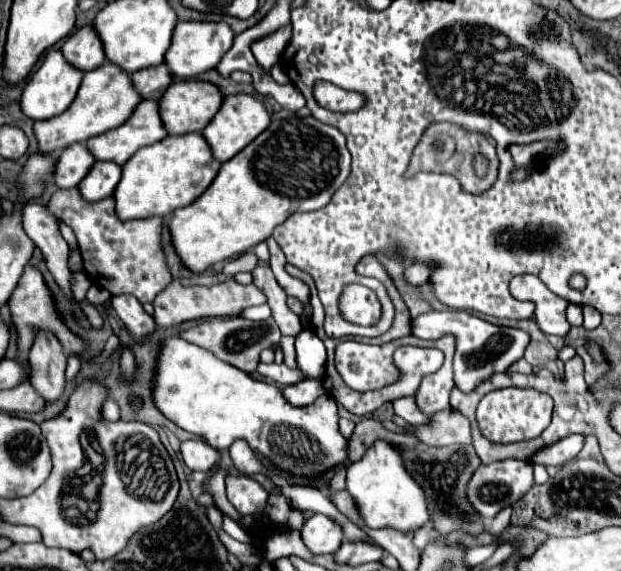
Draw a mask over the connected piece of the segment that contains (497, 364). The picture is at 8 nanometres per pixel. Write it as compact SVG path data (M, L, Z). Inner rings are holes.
M464 310L420 314L418 318L412 320L412 334L424 340L438 340L442 336L454 336L456 340L454 380L456 380L456 386L460 386L460 390L468 390L468 392L474 390L490 374L504 372L512 362L520 360L530 342L530 334L520 328L496 326Z

